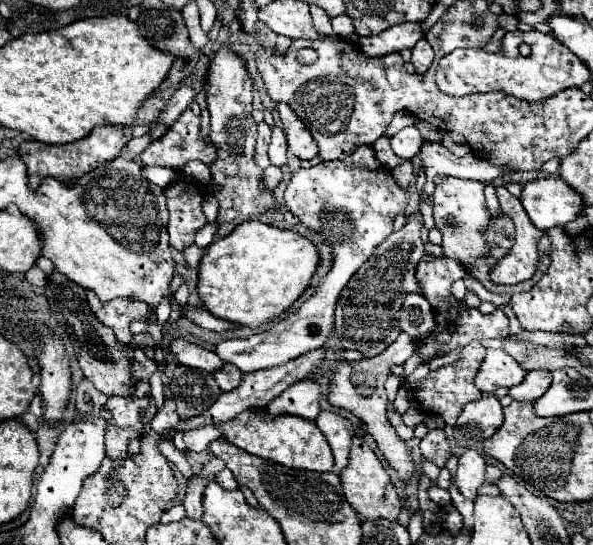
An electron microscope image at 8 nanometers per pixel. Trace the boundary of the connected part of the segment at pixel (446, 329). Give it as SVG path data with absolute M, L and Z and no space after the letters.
M424 253L416 265L416 283L420 287L420 293L430 301L432 311L434 311L432 333L416 343L416 351L420 353L422 363L428 363L436 357L442 357L454 349L462 349L470 341L486 341L486 339L498 339L498 337L510 335L508 317L504 315L502 309L496 309L494 313L484 315L476 307L468 307L466 303L452 299L452 293L450 293L452 283L464 275L466 275L464 267L460 267L460 263L456 263L454 259L434 257L430 253Z

